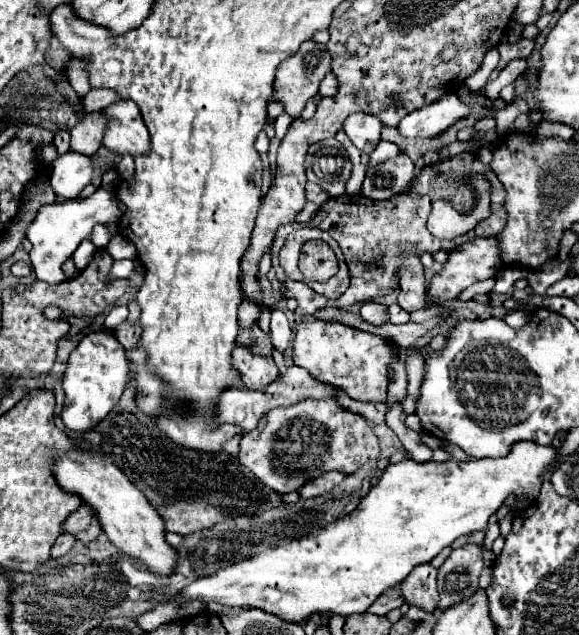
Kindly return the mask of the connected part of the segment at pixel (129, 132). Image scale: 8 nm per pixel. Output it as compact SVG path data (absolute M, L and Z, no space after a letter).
M131 99L117 101L105 109L111 117L103 145L115 153L147 155L149 153L149 131L143 123L139 107Z

